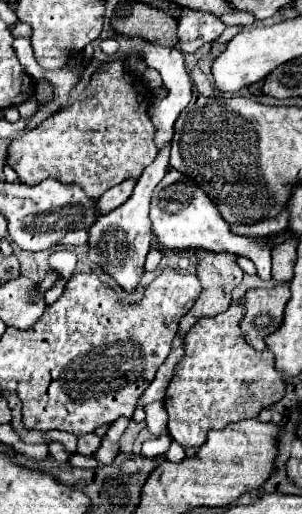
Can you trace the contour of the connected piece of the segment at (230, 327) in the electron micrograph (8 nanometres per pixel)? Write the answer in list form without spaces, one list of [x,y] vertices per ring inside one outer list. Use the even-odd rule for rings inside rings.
[[[231,303],[225,313],[198,321],[185,337],[185,357],[177,363],[165,395],[169,435],[181,447],[197,449],[203,445],[209,429],[225,429],[229,423],[257,417],[261,409],[277,403],[285,395],[283,375],[275,369],[273,353],[267,349],[253,351],[243,341],[239,329],[241,315],[243,307]],[[211,323],[219,323],[219,327],[213,327]]]

